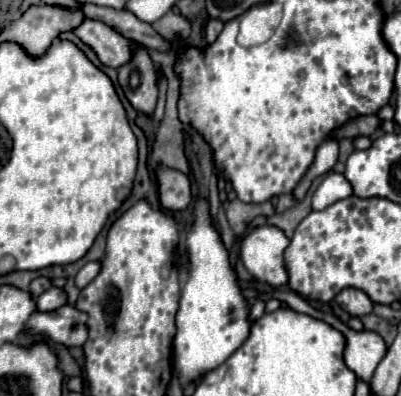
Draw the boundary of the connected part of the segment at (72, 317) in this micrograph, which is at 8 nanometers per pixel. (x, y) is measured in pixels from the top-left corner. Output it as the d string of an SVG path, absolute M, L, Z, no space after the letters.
M73 306L57 308L55 312L35 312L27 320L27 328L41 338L49 338L53 342L65 344L65 346L83 346L89 328L87 328L87 314L79 312Z

